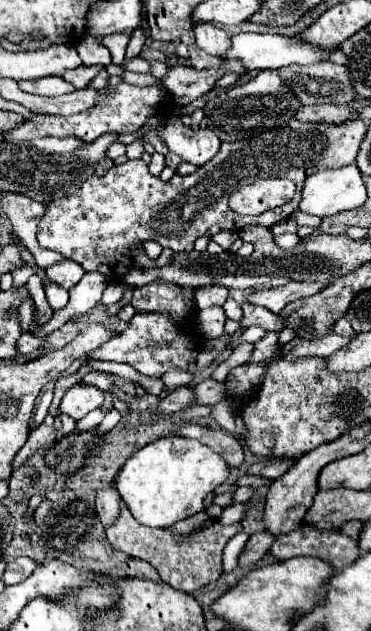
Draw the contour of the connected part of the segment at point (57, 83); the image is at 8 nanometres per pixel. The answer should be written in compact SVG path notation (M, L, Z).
M47 76L47 78L37 78L37 80L19 80L17 84L23 92L37 94L37 96L47 96L47 98L69 94L69 92L75 90L69 82L65 82L59 76Z

